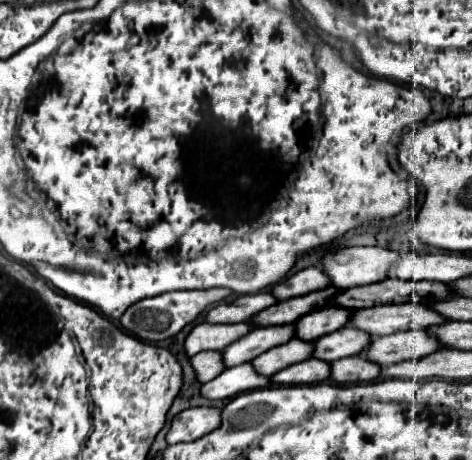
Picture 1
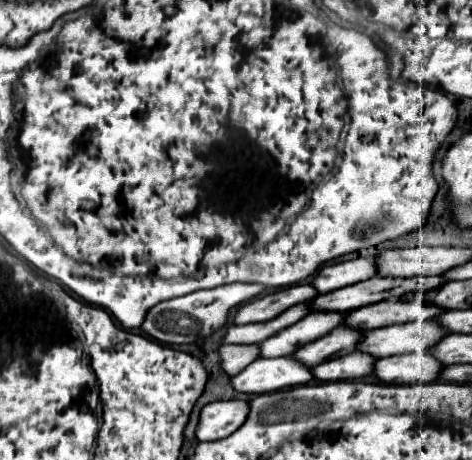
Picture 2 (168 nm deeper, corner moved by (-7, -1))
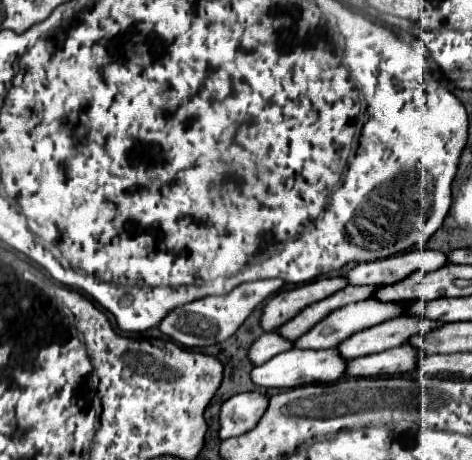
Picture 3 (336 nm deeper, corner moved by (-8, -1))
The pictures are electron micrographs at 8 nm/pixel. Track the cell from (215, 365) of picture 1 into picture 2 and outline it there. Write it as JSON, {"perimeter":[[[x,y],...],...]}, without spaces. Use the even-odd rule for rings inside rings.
{"perimeter":[[[221,345],[219,347],[219,363],[229,377],[241,373],[257,357],[259,357],[257,345]]]}

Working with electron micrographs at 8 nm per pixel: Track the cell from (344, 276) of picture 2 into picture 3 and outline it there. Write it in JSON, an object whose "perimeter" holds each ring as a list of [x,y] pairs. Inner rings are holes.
{"perimeter":[[[414,249],[394,257],[360,263],[348,271],[346,277],[350,285],[392,285],[416,271],[430,273],[444,265],[448,265],[446,253],[432,249]]]}

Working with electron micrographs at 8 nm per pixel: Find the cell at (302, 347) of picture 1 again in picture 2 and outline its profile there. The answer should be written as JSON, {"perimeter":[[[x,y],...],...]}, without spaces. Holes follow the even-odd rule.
{"perimeter":[[[339,327],[339,329],[329,331],[327,335],[315,339],[315,341],[299,347],[299,351],[295,351],[291,357],[297,359],[299,363],[303,363],[305,367],[315,367],[327,359],[337,357],[337,355],[351,353],[361,335],[363,335],[361,331]]]}

